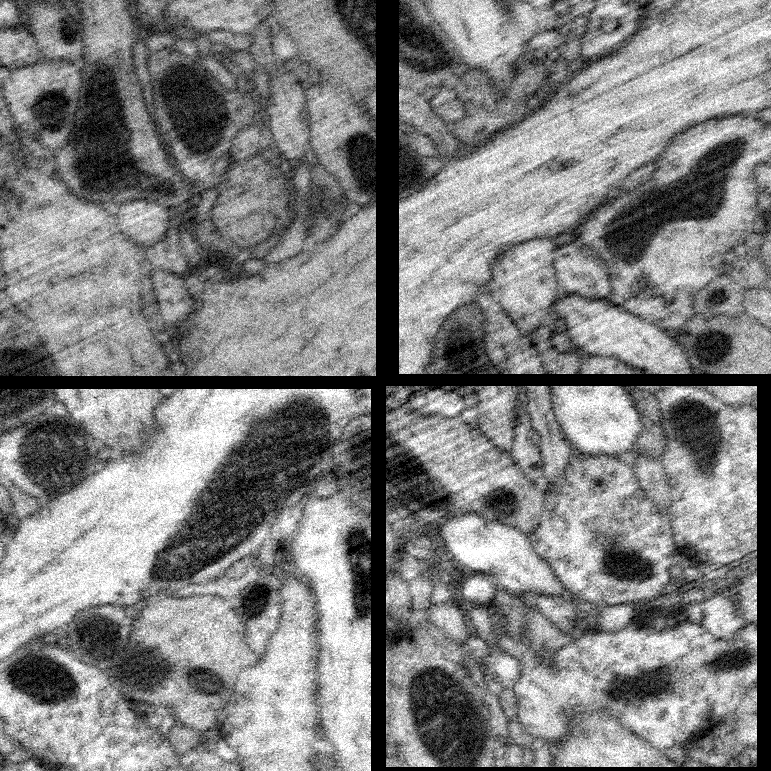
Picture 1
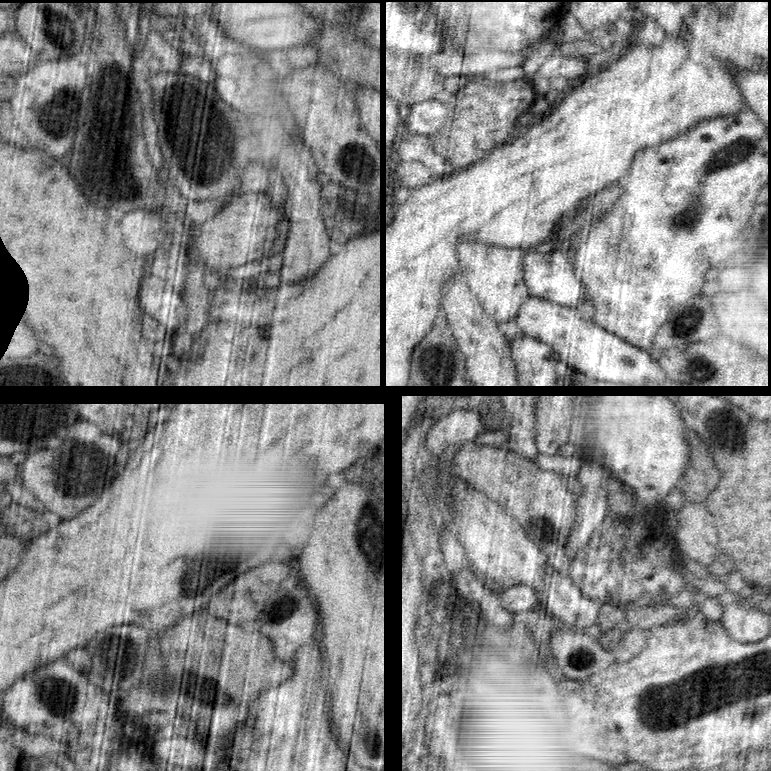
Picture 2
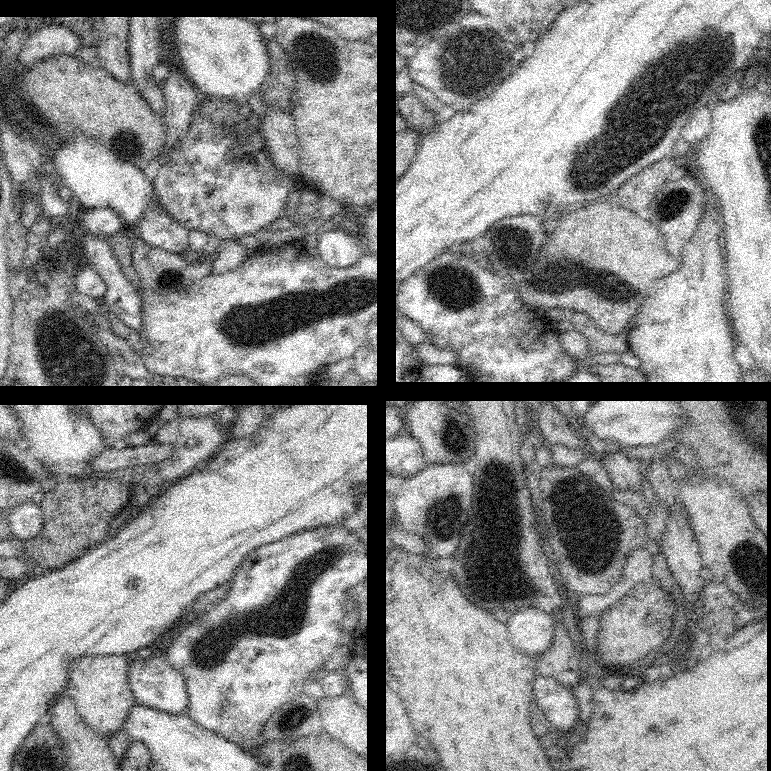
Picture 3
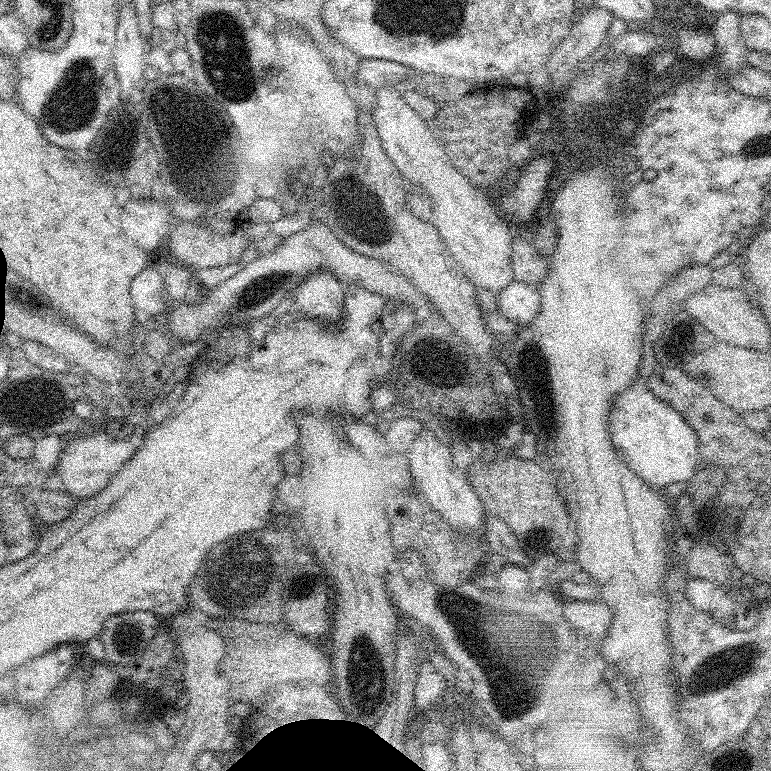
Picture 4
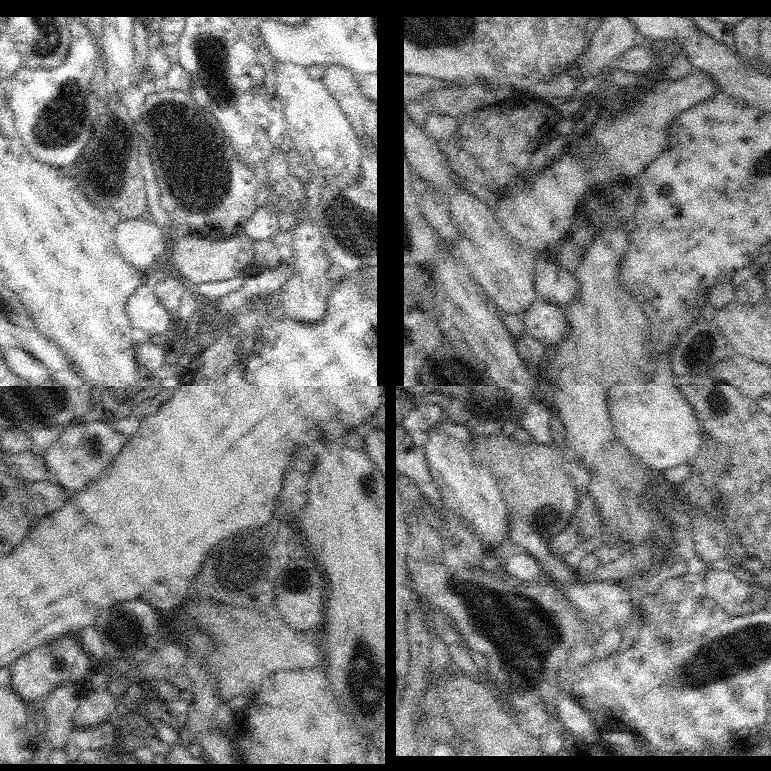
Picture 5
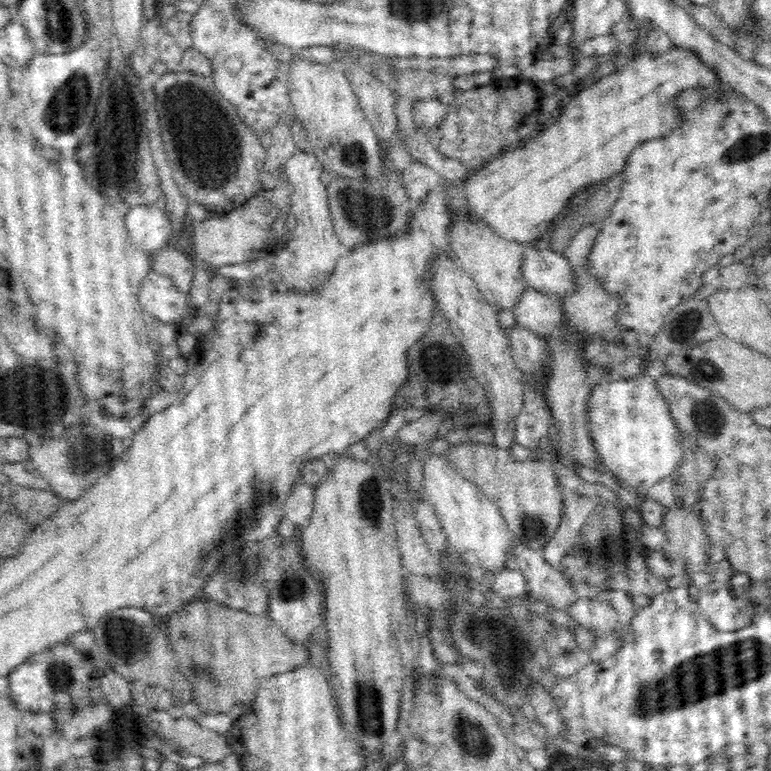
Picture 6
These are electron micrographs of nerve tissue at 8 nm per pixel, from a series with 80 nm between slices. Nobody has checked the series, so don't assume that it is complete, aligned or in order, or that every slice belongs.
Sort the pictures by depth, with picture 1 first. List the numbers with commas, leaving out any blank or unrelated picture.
1, 3, 2, 6, 5, 4

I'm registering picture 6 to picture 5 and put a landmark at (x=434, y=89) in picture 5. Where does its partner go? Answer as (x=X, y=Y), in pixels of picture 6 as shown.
(x=416, y=73)

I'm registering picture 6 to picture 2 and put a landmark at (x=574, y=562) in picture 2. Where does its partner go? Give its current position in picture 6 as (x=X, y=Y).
(x=558, y=552)

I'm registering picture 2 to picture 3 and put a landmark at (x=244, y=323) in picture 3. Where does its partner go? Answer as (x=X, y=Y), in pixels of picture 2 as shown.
(x=654, y=702)

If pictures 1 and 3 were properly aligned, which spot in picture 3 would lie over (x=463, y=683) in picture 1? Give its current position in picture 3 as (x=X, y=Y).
(x=84, y=318)

